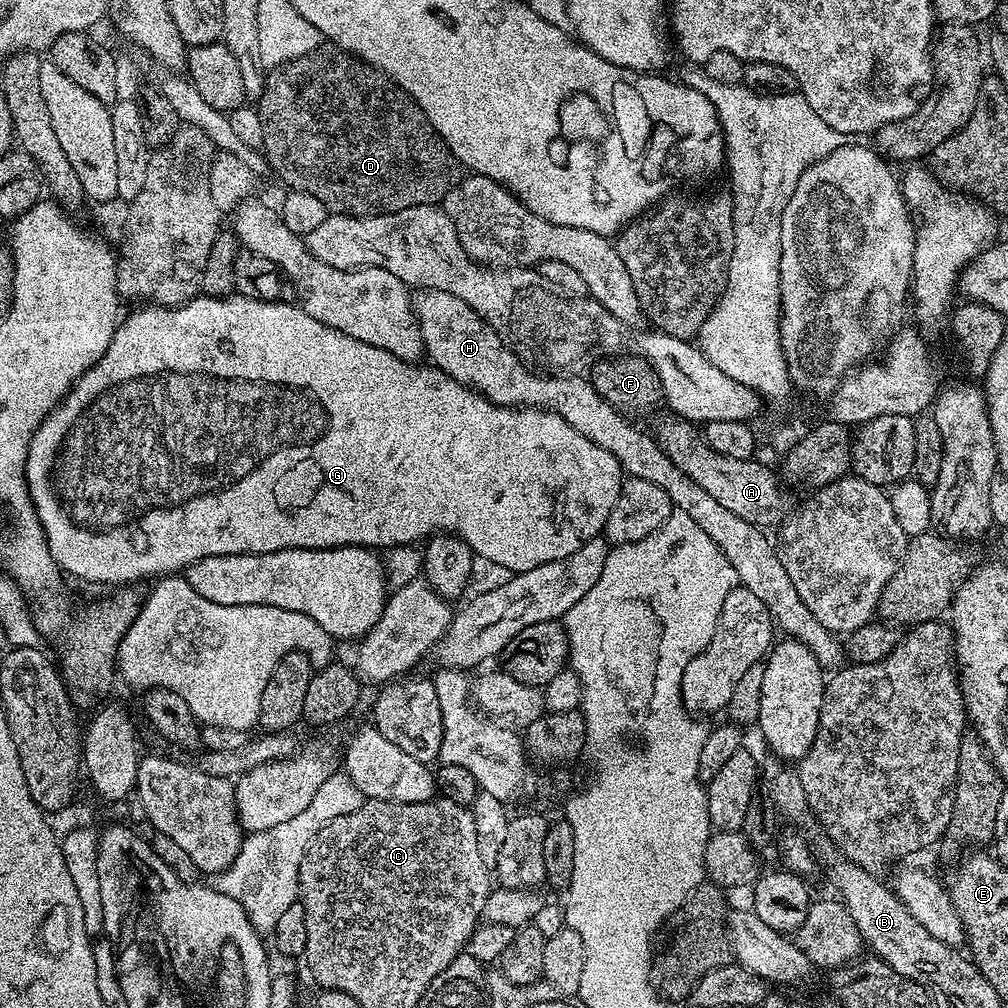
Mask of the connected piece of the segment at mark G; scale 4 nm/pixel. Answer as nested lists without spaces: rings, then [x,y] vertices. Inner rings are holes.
[[[201,294],[201,295],[198,295],[198,296],[196,296],[196,297],[195,297],[195,298],[193,298],[193,300],[187,300],[187,302],[186,302],[186,303],[184,303],[184,304],[182,304],[182,305],[179,305],[179,306],[177,306],[177,307],[174,307],[174,308],[165,308],[165,307],[163,307],[163,306],[140,306],[140,307],[137,307],[137,308],[140,308],[140,309],[138,309],[138,310],[137,310],[137,312],[132,312],[132,313],[130,313],[130,314],[129,314],[129,316],[128,316],[128,313],[127,313],[127,315],[125,315],[125,316],[124,316],[124,317],[123,317],[123,319],[121,319],[121,320],[120,320],[120,321],[119,321],[119,323],[117,323],[117,326],[116,326],[116,333],[115,333],[115,334],[114,334],[114,338],[113,338],[113,339],[112,339],[112,341],[111,341],[111,342],[110,342],[110,346],[109,346],[109,347],[108,347],[108,349],[107,349],[107,350],[106,350],[106,354],[102,354],[102,358],[98,358],[98,362],[97,362],[97,363],[96,363],[96,365],[94,365],[94,366],[93,366],[93,367],[92,367],[92,368],[91,368],[91,369],[90,369],[90,370],[86,370],[86,371],[85,371],[85,372],[84,372],[84,373],[82,373],[82,374],[81,374],[81,375],[80,375],[80,376],[79,376],[79,377],[78,377],[78,379],[77,379],[77,380],[76,380],[76,382],[75,382],[75,384],[73,384],[73,386],[72,386],[72,389],[71,389],[71,390],[69,390],[69,391],[68,391],[68,392],[67,392],[67,394],[65,394],[65,396],[64,396],[64,399],[63,399],[63,400],[61,400],[61,401],[60,401],[60,404],[59,404],[59,405],[58,405],[58,406],[57,406],[57,407],[56,407],[56,409],[54,409],[54,410],[53,410],[53,411],[52,411],[52,413],[51,413],[51,414],[50,414],[50,415],[49,415],[49,416],[47,416],[47,417],[46,417],[46,419],[45,419],[45,420],[44,420],[44,421],[42,421],[42,422],[41,422],[41,424],[40,424],[40,425],[39,425],[39,426],[38,426],[38,430],[34,430],[34,434],[33,434],[33,435],[32,435],[32,437],[31,437],[31,438],[30,438],[30,446],[29,446],[29,447],[28,447],[28,457],[27,457],[27,458],[26,458],[26,466],[25,466],[25,467],[24,467],[24,477],[25,477],[25,478],[26,478],[26,482],[27,482],[27,483],[28,483],[28,493],[29,493],[29,494],[30,494],[30,498],[31,498],[31,499],[32,499],[32,505],[33,505],[33,506],[34,506],[34,510],[35,510],[35,511],[36,511],[36,513],[37,513],[37,514],[38,514],[38,522],[39,522],[39,523],[40,523],[40,525],[41,525],[41,526],[42,526],[42,530],[43,530],[43,531],[44,531],[44,536],[45,536],[45,537],[46,537],[46,538],[47,538],[47,539],[48,539],[48,545],[49,545],[49,546],[50,546],[50,554],[51,554],[51,555],[52,555],[52,557],[53,557],[53,558],[54,558],[54,562],[55,562],[55,563],[56,563],[56,565],[58,565],[58,567],[59,567],[59,568],[60,568],[60,570],[61,570],[61,572],[63,572],[63,573],[65,573],[65,574],[67,574],[67,575],[68,575],[68,576],[69,576],[69,577],[72,577],[72,576],[77,576],[77,578],[78,578],[78,579],[80,579],[80,580],[89,580],[89,582],[90,582],[90,583],[92,583],[92,584],[116,584],[116,585],[112,585],[112,586],[132,586],[132,585],[135,585],[135,584],[136,584],[136,583],[137,583],[137,582],[136,582],[136,581],[135,581],[135,580],[144,580],[144,579],[146,579],[146,578],[147,578],[147,576],[152,576],[152,577],[151,577],[151,578],[163,578],[163,577],[165,577],[165,576],[167,576],[167,575],[169,575],[169,574],[176,574],[176,573],[179,573],[179,572],[180,572],[180,571],[181,571],[181,570],[184,570],[184,569],[187,569],[187,567],[188,567],[188,565],[189,565],[189,564],[196,564],[196,563],[198,563],[198,562],[199,562],[199,560],[201,560],[201,559],[202,559],[202,558],[206,558],[206,557],[207,557],[207,556],[221,556],[221,555],[222,555],[222,554],[246,554],[246,553],[247,553],[247,552],[252,552],[252,553],[254,553],[254,555],[255,555],[255,556],[257,556],[257,555],[258,555],[258,554],[270,554],[270,553],[271,553],[271,552],[273,552],[273,551],[274,551],[274,550],[286,550],[286,549],[287,549],[287,548],[344,548],[344,547],[346,547],[346,546],[347,546],[347,545],[348,545],[348,544],[355,544],[355,545],[356,545],[356,547],[357,547],[357,548],[371,548],[371,549],[373,549],[373,550],[381,550],[381,549],[380,549],[380,548],[384,548],[384,549],[383,549],[383,550],[391,550],[391,549],[393,549],[393,548],[399,548],[399,547],[401,547],[401,546],[412,546],[412,545],[415,545],[415,544],[416,544],[416,543],[417,543],[417,542],[420,542],[420,541],[423,541],[423,540],[424,540],[424,539],[425,539],[425,538],[428,538],[428,537],[431,537],[431,536],[432,536],[432,535],[433,535],[433,534],[440,534],[440,533],[444,533],[444,534],[455,534],[455,535],[457,535],[457,536],[461,536],[461,538],[463,538],[463,539],[464,539],[464,541],[465,541],[465,542],[467,542],[467,543],[468,543],[468,545],[470,545],[470,547],[472,547],[472,550],[473,550],[473,553],[475,553],[475,555],[476,555],[476,556],[477,556],[477,557],[479,557],[479,559],[480,559],[480,556],[481,556],[481,558],[482,558],[482,559],[484,559],[484,560],[489,560],[489,562],[490,562],[490,563],[492,563],[492,564],[497,564],[497,566],[498,566],[498,567],[500,567],[500,568],[509,568],[509,570],[508,570],[508,572],[509,572],[509,573],[512,573],[512,574],[515,574],[515,573],[519,573],[519,572],[524,572],[524,571],[528,571],[528,570],[533,570],[533,569],[534,569],[534,567],[536,567],[536,566],[541,566],[541,565],[545,565],[545,564],[546,564],[546,562],[553,562],[553,561],[555,561],[555,560],[558,560],[558,559],[562,559],[562,558],[564,558],[564,557],[565,557],[565,556],[566,556],[566,555],[570,555],[570,554],[572,554],[572,553],[574,553],[574,551],[576,551],[576,550],[578,550],[578,548],[579,548],[579,547],[582,547],[582,546],[583,546],[583,544],[584,544],[584,543],[586,543],[586,542],[587,542],[587,540],[590,540],[590,539],[594,539],[594,538],[596,538],[596,537],[599,537],[599,536],[600,536],[600,535],[601,535],[601,533],[603,533],[603,530],[604,530],[604,527],[605,527],[605,526],[606,526],[606,518],[610,518],[610,510],[614,510],[614,502],[618,502],[618,494],[619,494],[619,493],[620,493],[620,486],[621,486],[621,483],[622,483],[622,469],[621,469],[621,467],[620,467],[620,463],[619,463],[619,462],[618,462],[618,458],[614,458],[614,454],[610,454],[610,450],[602,450],[602,446],[598,446],[598,445],[597,445],[597,444],[595,444],[595,443],[594,443],[594,442],[590,442],[590,438],[582,438],[582,434],[578,434],[578,430],[574,430],[574,426],[570,426],[570,425],[569,425],[569,424],[567,424],[567,422],[566,422],[566,421],[565,421],[565,420],[564,420],[564,419],[562,419],[562,417],[560,417],[560,416],[557,416],[557,415],[556,415],[556,413],[554,413],[554,412],[549,412],[549,411],[547,411],[547,410],[545,410],[545,409],[543,409],[543,408],[503,408],[503,407],[502,407],[502,406],[501,406],[501,404],[495,404],[495,403],[494,403],[494,402],[490,402],[490,401],[489,401],[489,400],[488,400],[488,399],[487,399],[487,398],[486,398],[486,397],[485,397],[485,396],[483,396],[483,394],[482,394],[482,393],[480,393],[480,392],[475,392],[475,391],[474,391],[474,389],[472,389],[472,388],[466,388],[466,387],[464,387],[464,385],[462,385],[462,384],[460,384],[460,383],[458,383],[458,381],[457,381],[457,380],[455,380],[455,379],[454,379],[454,378],[450,378],[450,377],[449,377],[449,376],[447,376],[447,375],[446,375],[446,373],[444,373],[444,372],[443,372],[443,370],[441,370],[441,369],[440,369],[440,368],[438,368],[438,367],[435,367],[435,366],[427,366],[427,367],[428,367],[428,368],[423,368],[423,366],[422,366],[422,365],[423,365],[423,363],[420,363],[420,362],[412,362],[412,363],[409,363],[409,361],[406,361],[406,360],[400,360],[400,359],[399,359],[399,358],[397,358],[397,356],[395,356],[395,355],[394,355],[394,354],[390,354],[390,353],[389,353],[389,352],[387,352],[387,351],[386,351],[386,350],[382,350],[382,349],[381,349],[381,348],[379,348],[379,347],[378,347],[378,346],[370,346],[370,345],[369,345],[369,344],[367,344],[367,343],[366,343],[366,342],[362,342],[362,341],[361,341],[361,340],[359,340],[359,339],[358,339],[358,338],[350,338],[350,334],[342,334],[342,330],[334,330],[334,329],[333,329],[333,328],[331,328],[331,327],[330,327],[330,326],[326,326],[326,325],[325,325],[325,324],[323,324],[323,323],[322,323],[322,322],[318,322],[318,318],[310,318],[310,314],[306,314],[306,313],[305,313],[305,312],[304,312],[304,310],[303,310],[303,308],[301,308],[301,307],[299,307],[299,306],[297,306],[297,305],[296,305],[296,304],[295,304],[295,303],[292,303],[292,302],[281,302],[281,301],[278,301],[278,300],[255,300],[255,299],[254,299],[254,298],[246,298],[246,297],[245,297],[245,296],[241,296],[241,295],[239,295],[239,294],[233,294],[233,295],[230,295],[230,296],[222,296],[222,297],[219,297],[219,296],[206,296],[206,295],[203,295],[203,294]]]

